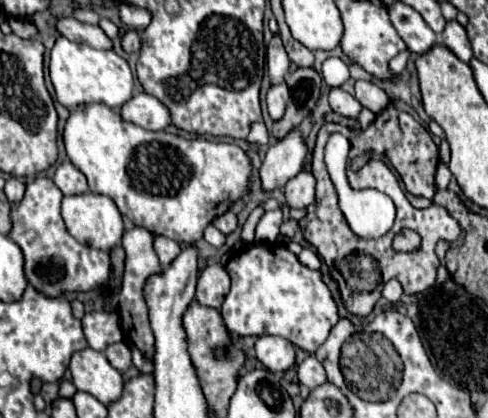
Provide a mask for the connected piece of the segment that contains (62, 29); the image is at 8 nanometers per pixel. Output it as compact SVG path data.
M73 17L57 19L55 29L67 39L77 41L77 43L87 43L95 49L111 49L113 47L111 39L97 25L85 25Z

